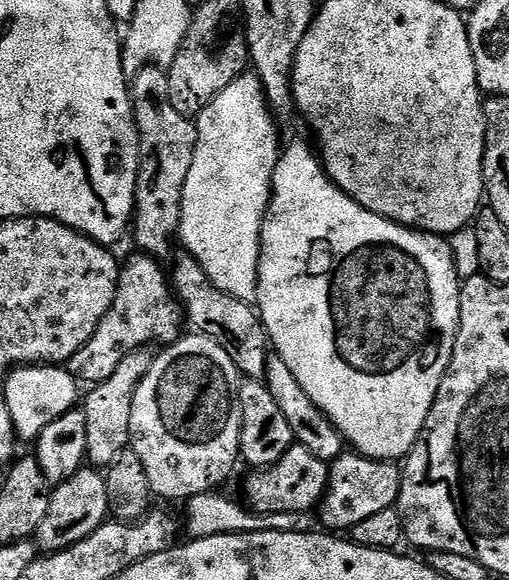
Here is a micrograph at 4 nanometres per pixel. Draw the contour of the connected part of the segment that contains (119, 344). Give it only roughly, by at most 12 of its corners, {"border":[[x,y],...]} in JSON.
{"border":[[159,261],[123,263],[110,312],[66,364],[110,380],[130,352],[181,337],[182,307]]}

